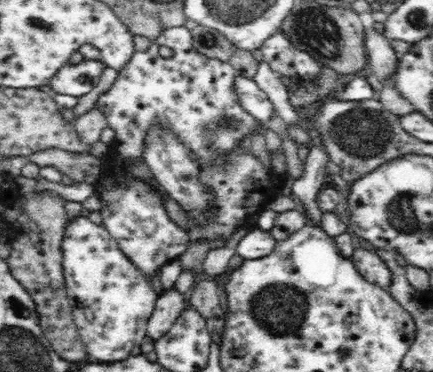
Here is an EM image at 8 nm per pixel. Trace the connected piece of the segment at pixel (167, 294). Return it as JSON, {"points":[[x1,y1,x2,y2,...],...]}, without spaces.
{"points":[[174,286,162,290,147,324,147,336,153,341,158,341,160,337,164,337,180,313,187,308,187,296,178,292]]}

